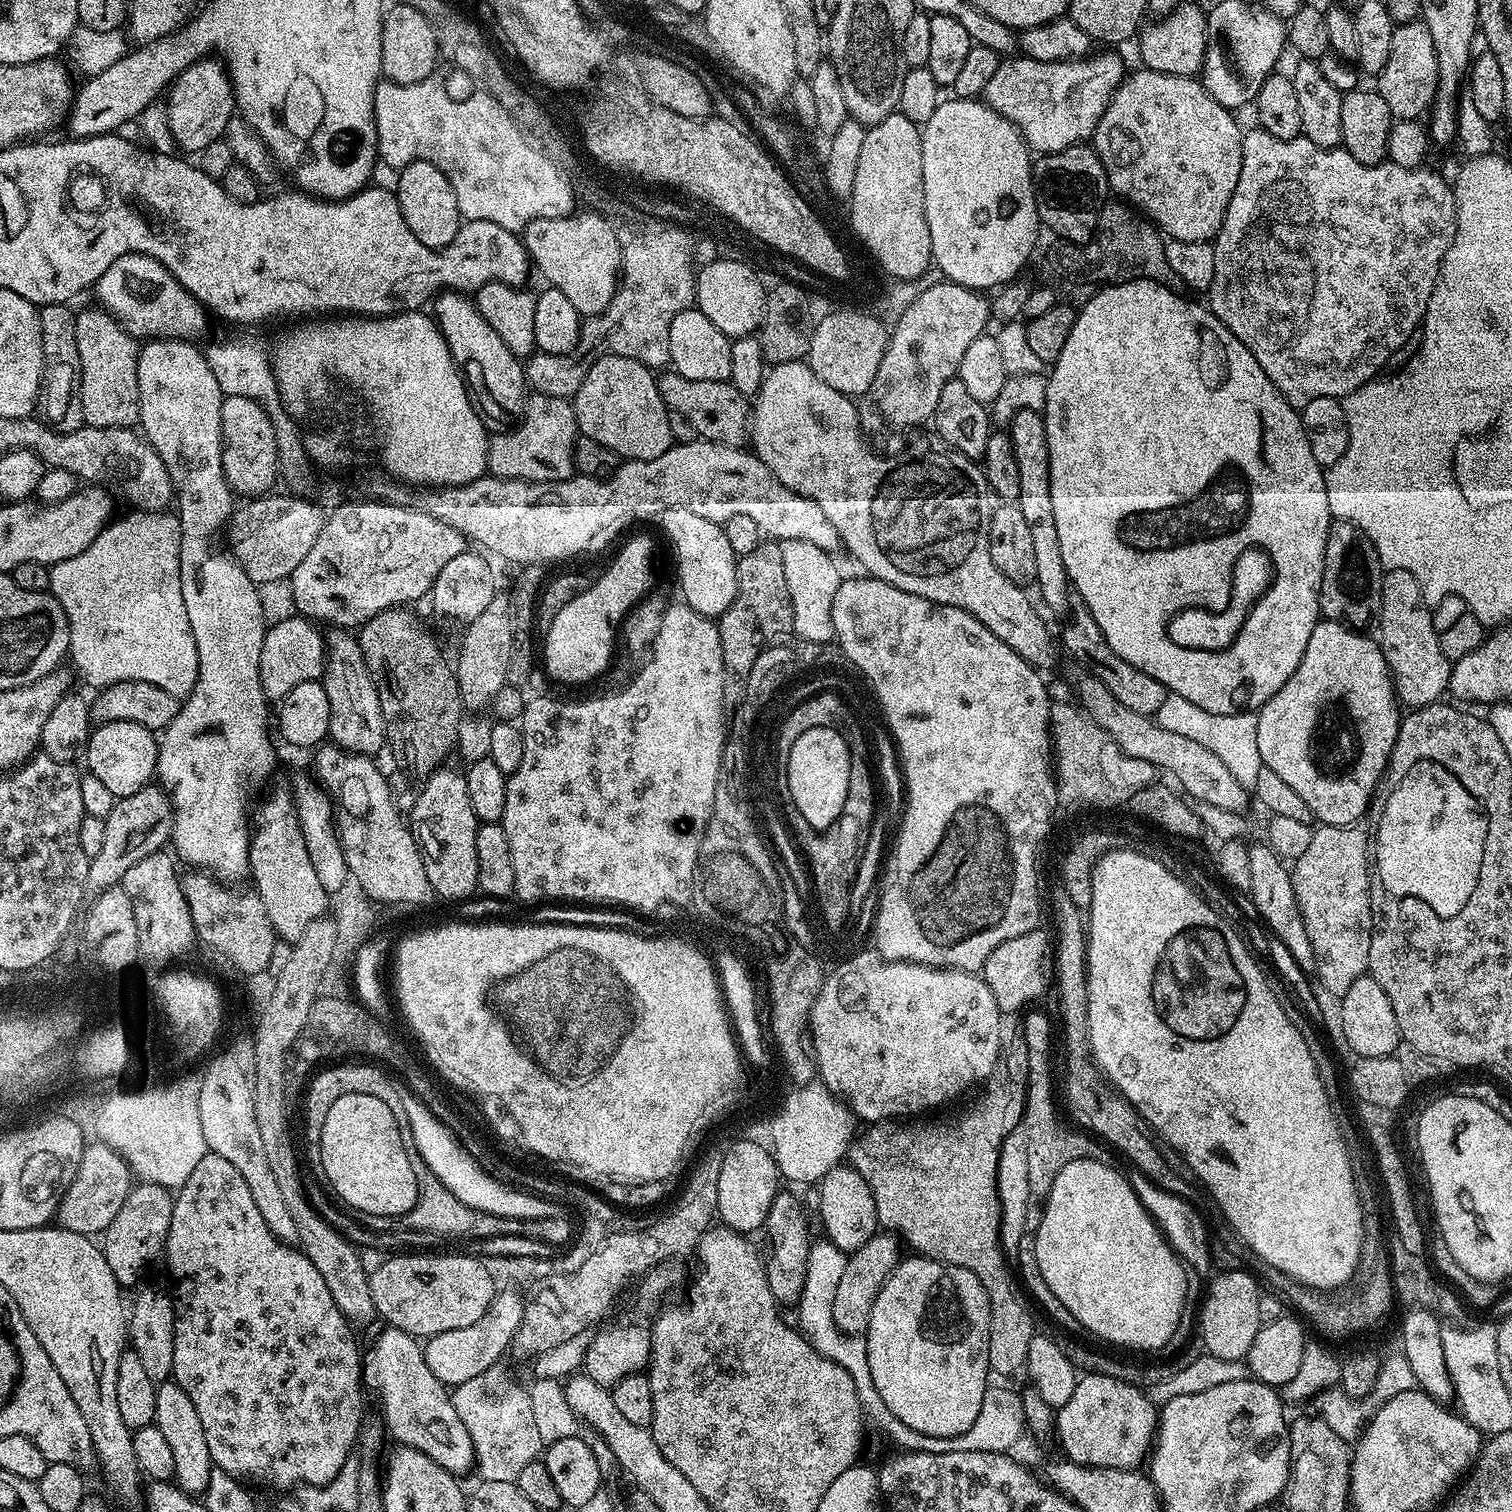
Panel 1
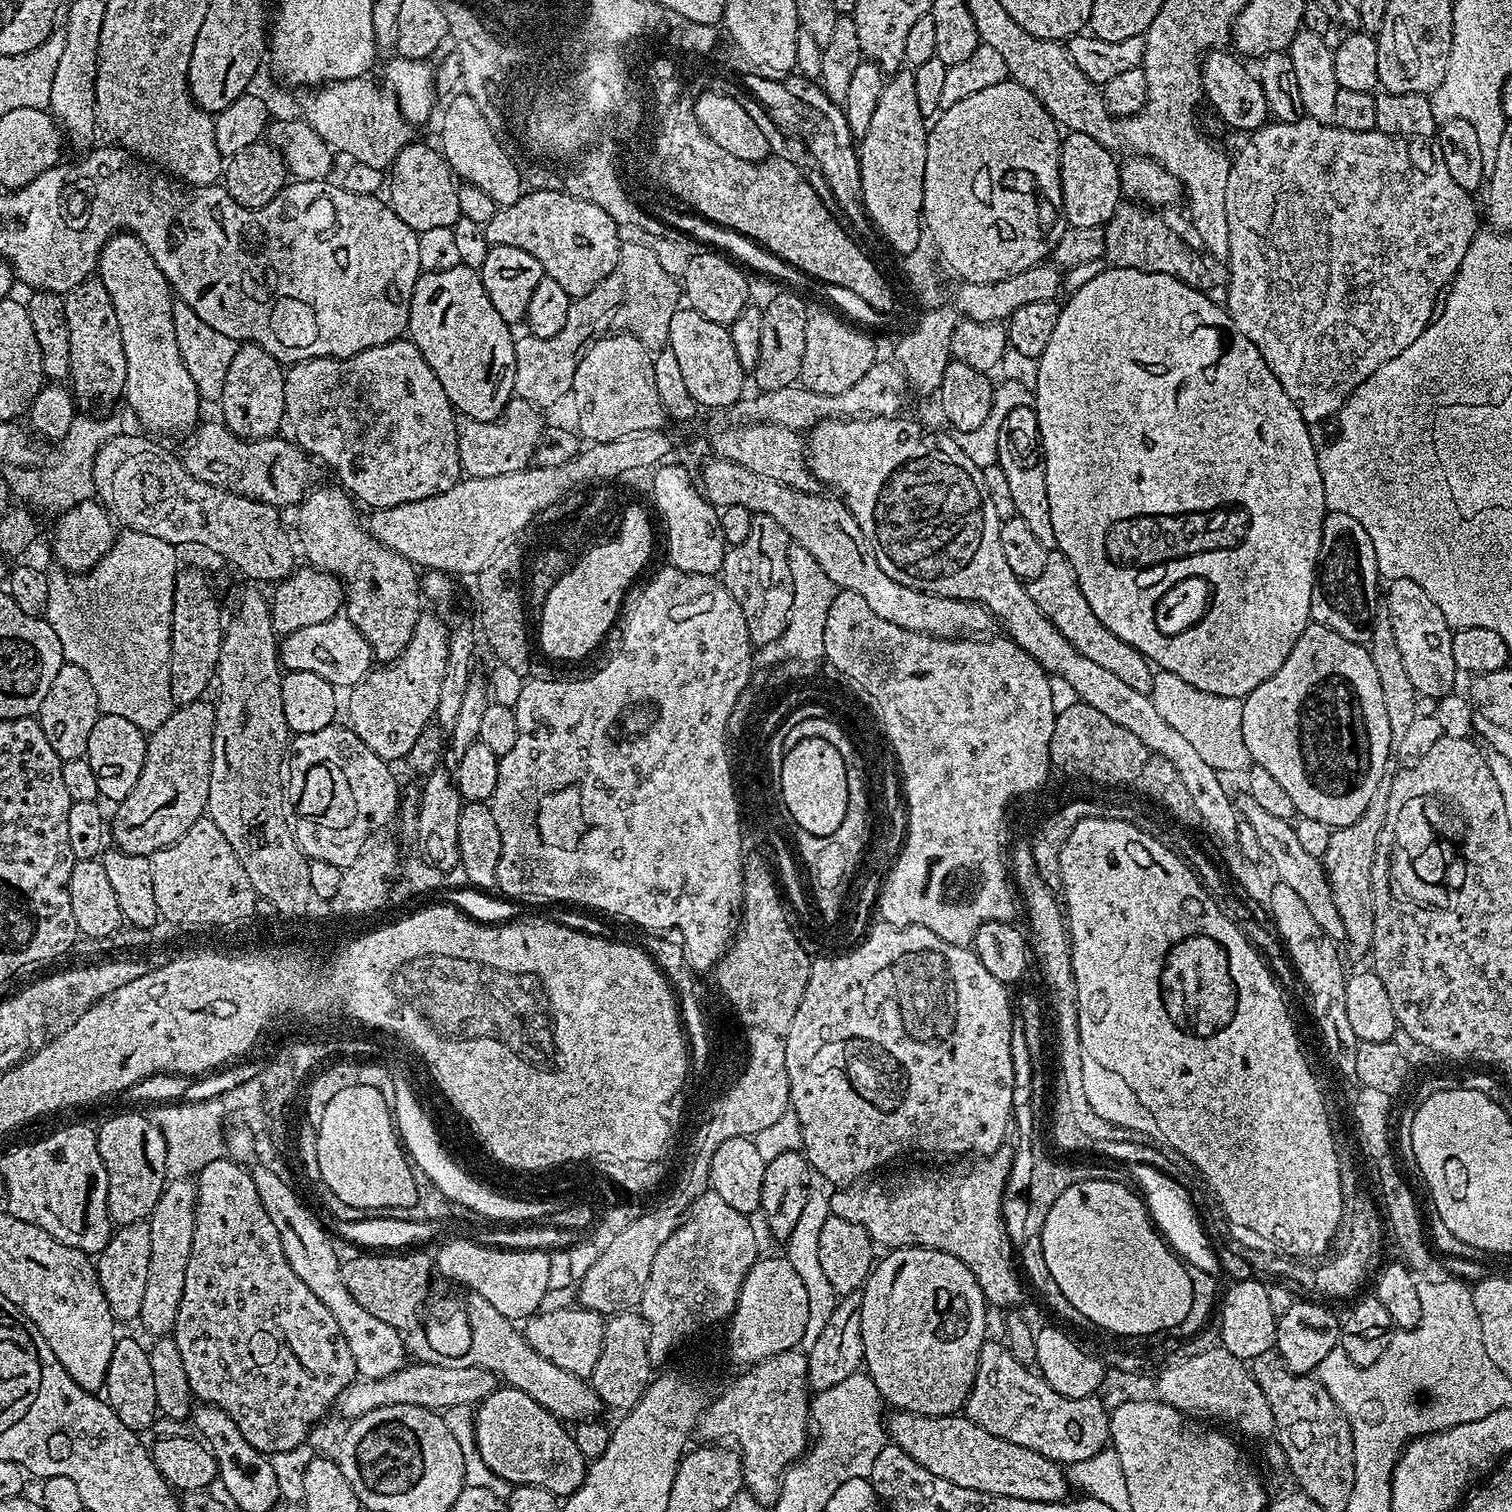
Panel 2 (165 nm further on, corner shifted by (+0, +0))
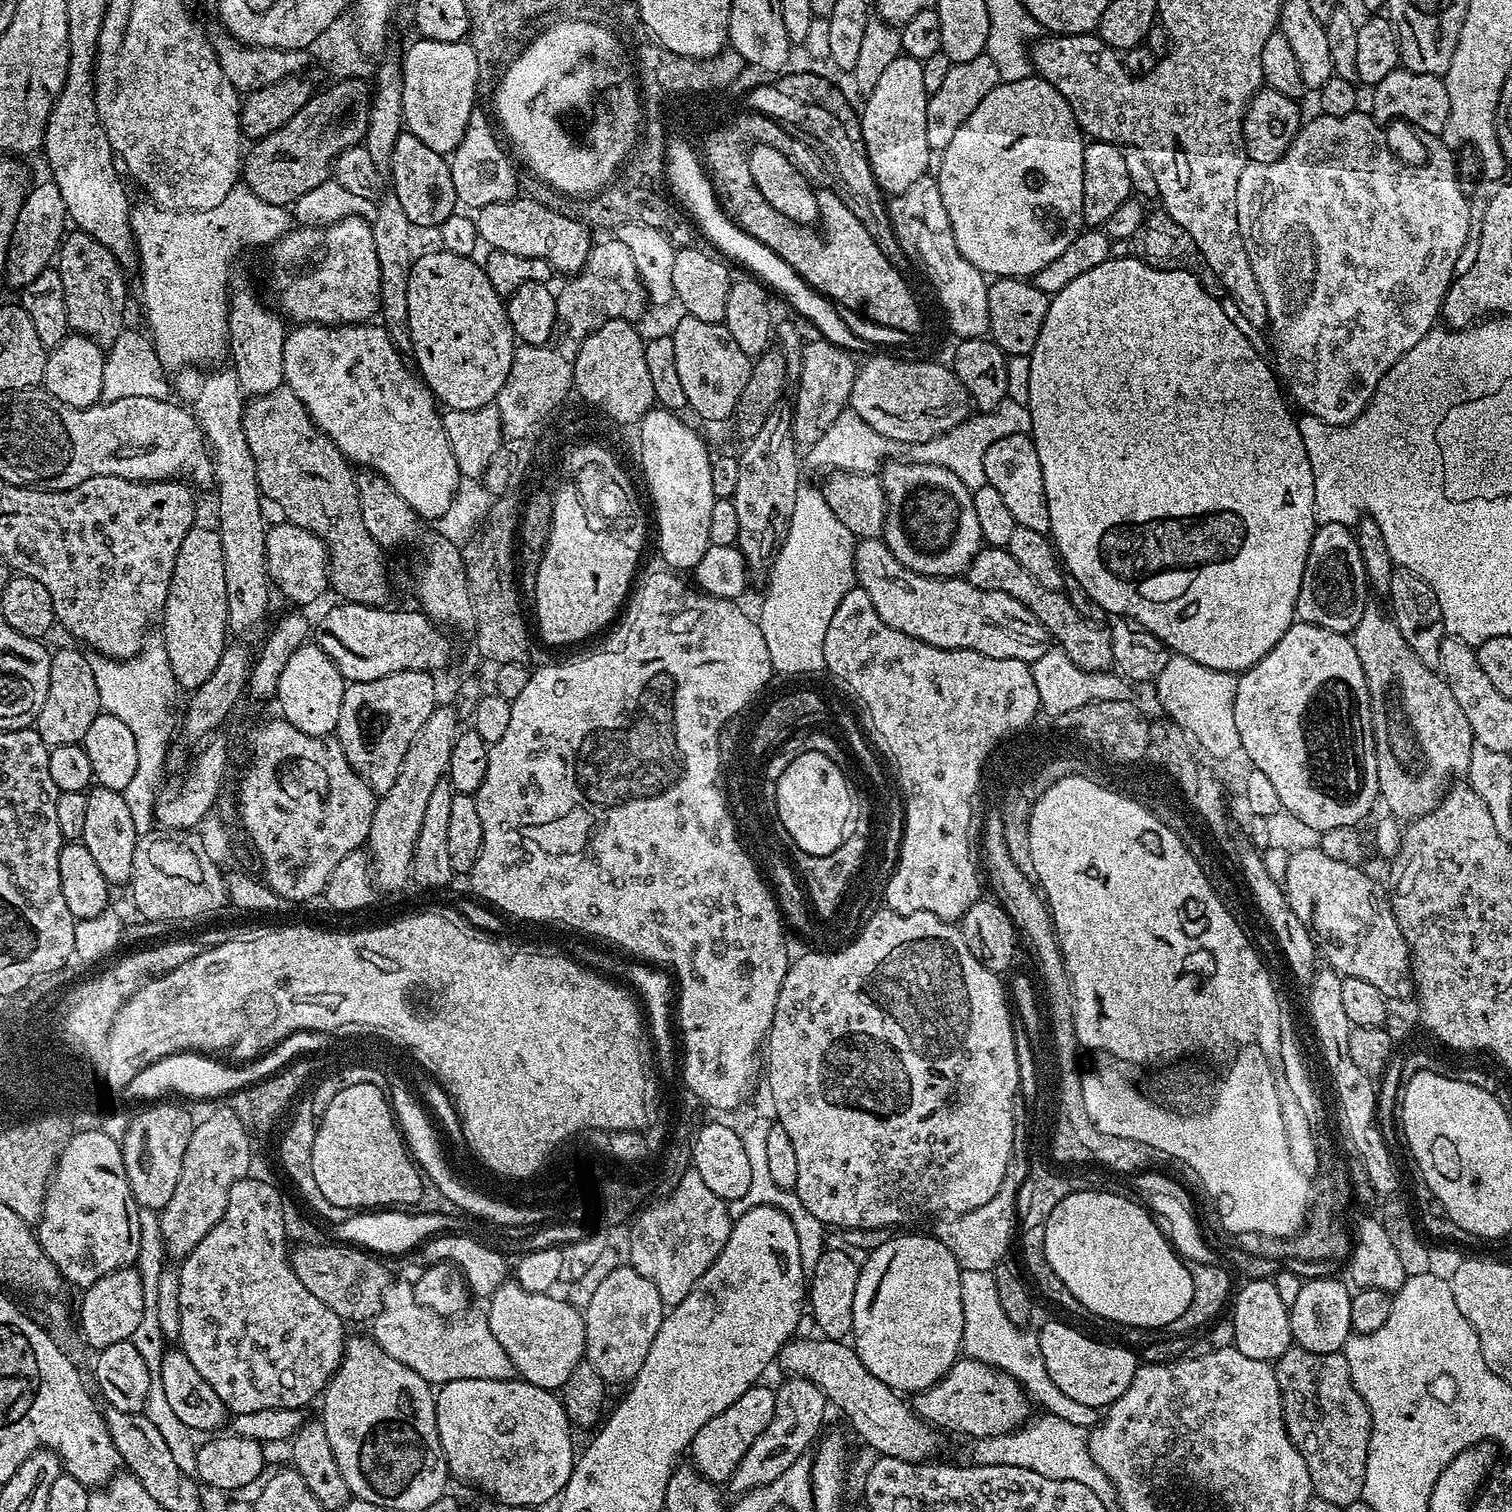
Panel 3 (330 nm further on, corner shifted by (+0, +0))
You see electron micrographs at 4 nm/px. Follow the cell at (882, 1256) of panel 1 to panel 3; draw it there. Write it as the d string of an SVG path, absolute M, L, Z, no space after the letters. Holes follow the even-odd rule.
M800 1376L785 1379L785 1384L781 1388L775 1389L774 1418L770 1418L770 1426L754 1438L750 1450L742 1454L742 1462L738 1462L738 1470L726 1481L726 1488L736 1495L736 1498L743 1497L744 1493L751 1492L753 1488L761 1488L774 1478L782 1478L794 1462L805 1459L804 1452L817 1443L821 1435L824 1424L824 1408L826 1401L822 1390L814 1386L814 1382L803 1380ZM821 1427L821 1428L820 1428Z

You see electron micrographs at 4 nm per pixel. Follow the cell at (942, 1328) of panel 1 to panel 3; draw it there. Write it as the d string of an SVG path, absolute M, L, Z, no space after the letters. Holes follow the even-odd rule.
M928 1234L928 1236L893 1235L885 1244L871 1249L865 1256L868 1257L862 1260L860 1264L858 1286L854 1289L854 1322L852 1323L850 1343L856 1349L858 1358L862 1358L862 1366L866 1366L866 1370L870 1370L870 1374L874 1374L874 1378L886 1382L886 1386L890 1386L895 1392L901 1394L924 1392L930 1386L934 1386L952 1369L952 1365L956 1363L962 1352L964 1307L962 1306L962 1278L960 1277L962 1269L960 1263L956 1261L954 1254L950 1254L950 1250L946 1250L946 1246L942 1246L942 1242L932 1234Z

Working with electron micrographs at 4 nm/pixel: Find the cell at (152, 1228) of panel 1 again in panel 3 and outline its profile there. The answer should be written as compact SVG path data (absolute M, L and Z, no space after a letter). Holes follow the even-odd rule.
M136 1266L115 1268L110 1274L98 1278L89 1288L83 1289L84 1301L80 1304L80 1332L92 1350L114 1346L114 1342L131 1340L138 1322L142 1319L142 1280Z

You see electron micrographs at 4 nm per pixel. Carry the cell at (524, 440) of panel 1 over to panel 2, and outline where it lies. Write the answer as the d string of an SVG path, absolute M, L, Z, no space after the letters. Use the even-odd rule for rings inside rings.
M513 398L504 407L504 413L498 420L482 422L481 420L459 421L456 429L460 467L465 477L494 478L498 474L523 472L533 463L536 447L546 427L541 409L530 402Z

